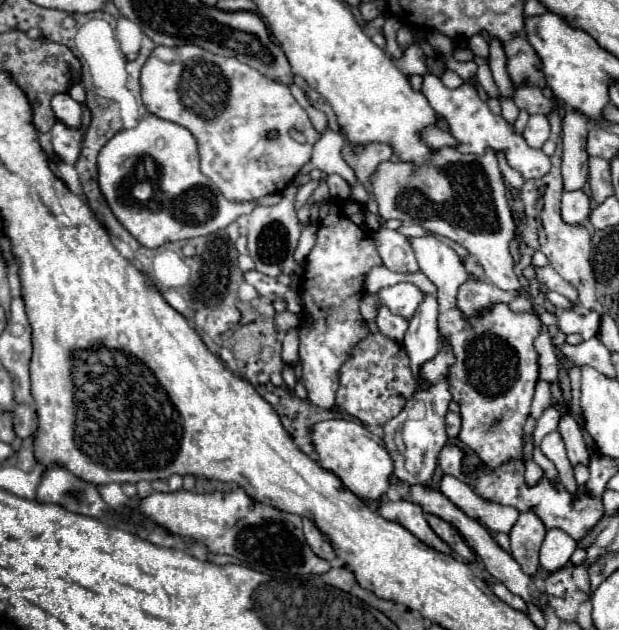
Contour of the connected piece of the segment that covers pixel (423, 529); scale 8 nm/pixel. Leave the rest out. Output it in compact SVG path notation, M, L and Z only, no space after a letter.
M384 500L380 502L378 514L386 520L394 520L400 526L404 526L408 532L412 532L420 542L424 542L426 546L438 550L438 552L446 552L450 554L450 548L434 534L434 530L428 526L424 512L418 504L408 502L408 500L400 500L400 502L392 502L392 500Z

